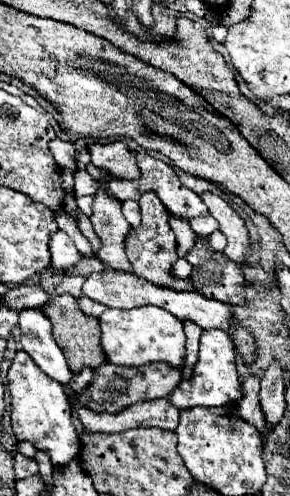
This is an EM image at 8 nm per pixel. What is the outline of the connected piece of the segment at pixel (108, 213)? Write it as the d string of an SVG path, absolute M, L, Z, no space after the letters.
M104 184L98 186L98 192L94 194L94 212L90 216L90 222L102 242L96 258L114 270L130 272L132 266L124 252L124 240L130 224L124 220L120 206L120 200L112 198Z

